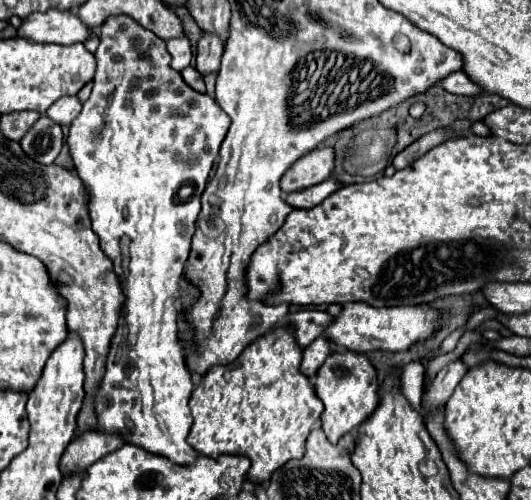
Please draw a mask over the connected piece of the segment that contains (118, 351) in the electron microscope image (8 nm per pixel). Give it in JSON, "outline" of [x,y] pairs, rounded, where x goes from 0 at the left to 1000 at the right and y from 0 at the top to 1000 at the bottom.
{"outline":[[[207,32],[200,36],[200,44],[188,52],[188,92],[177,104],[185,136],[181,136],[181,152],[177,152],[177,176],[169,196],[158,204],[154,224],[143,232],[143,240],[132,248],[132,268],[124,276],[128,292],[132,292],[132,312],[143,336],[143,348],[154,356],[154,364],[166,372],[169,384],[169,436],[173,436],[173,452],[177,464],[188,472],[188,492],[192,500],[211,516],[218,548],[226,552],[226,564],[234,572],[234,632],[226,636],[226,652],[211,676],[211,692],[207,692],[207,708],[203,708],[203,724],[200,724],[200,748],[196,748],[196,764],[188,768],[185,792],[181,792],[181,828],[185,828],[185,860],[222,860],[234,868],[241,888],[256,888],[286,908],[301,908],[320,916],[331,928],[362,928],[373,912],[373,904],[350,884],[354,868],[358,868],[358,852],[362,852],[362,828],[354,816],[358,792],[365,784],[365,764],[362,764],[362,748],[347,724],[347,708],[343,696],[335,688],[335,652],[331,652],[331,636],[335,636],[335,572],[339,572],[339,556],[347,552],[347,536],[354,524],[354,508],[358,508],[358,488],[362,488],[362,472],[369,460],[369,440],[377,428],[377,392],[388,376],[388,360],[395,352],[395,340],[403,332],[403,320],[411,312],[414,288],[426,276],[426,264],[433,256],[433,236],[429,228],[407,208],[407,200],[399,200],[392,188],[377,188],[369,180],[358,180],[358,172],[347,164],[347,156],[339,152],[335,140],[324,140],[320,124],[324,112],[313,100],[313,84],[305,76],[298,76],[286,60],[275,60],[271,52],[264,52],[256,40],[241,36],[241,32]]]}

